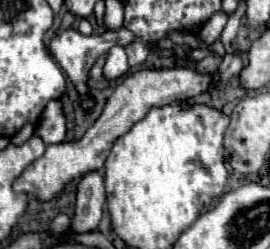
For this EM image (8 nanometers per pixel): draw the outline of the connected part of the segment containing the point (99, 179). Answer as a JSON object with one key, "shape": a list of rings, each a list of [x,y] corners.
{"shape":[[[99,171],[85,173],[77,185],[77,205],[73,219],[73,233],[93,231],[103,215],[105,203],[105,179]]]}

